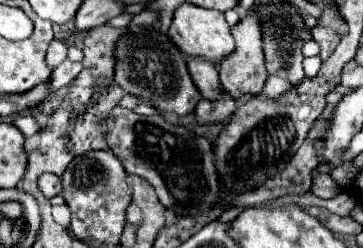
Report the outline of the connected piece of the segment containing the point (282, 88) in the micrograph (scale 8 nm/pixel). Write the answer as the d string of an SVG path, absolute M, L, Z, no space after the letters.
M269 77L267 79L267 85L265 85L265 89L263 89L263 95L265 97L269 97L269 99L279 99L281 95L285 95L289 89L293 89L295 85L293 83L289 83L287 79L283 79L283 77Z

